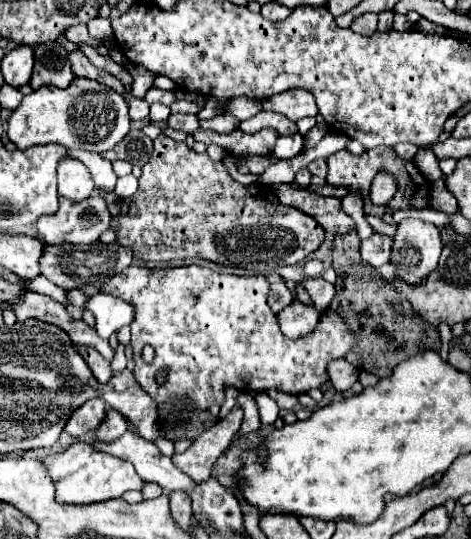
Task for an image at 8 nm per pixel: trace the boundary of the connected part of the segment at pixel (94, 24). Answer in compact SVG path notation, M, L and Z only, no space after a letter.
M95 18L95 20L91 20L89 24L87 24L87 28L89 28L89 34L91 34L93 38L101 38L101 40L105 40L107 44L111 44L111 42L113 42L109 20Z

